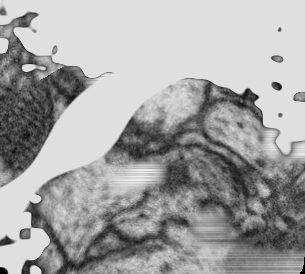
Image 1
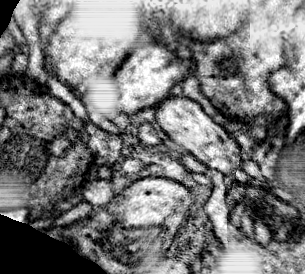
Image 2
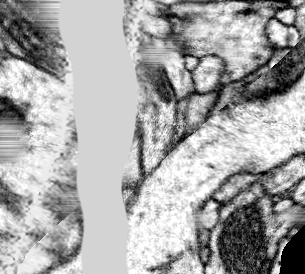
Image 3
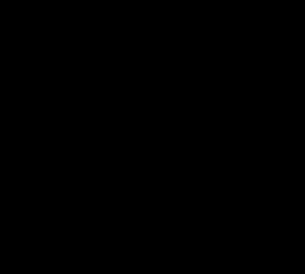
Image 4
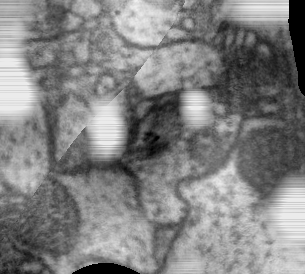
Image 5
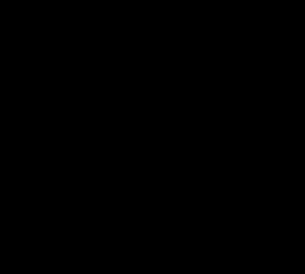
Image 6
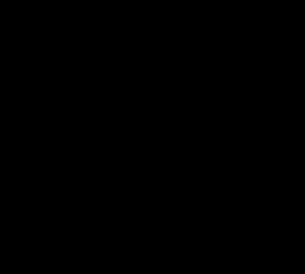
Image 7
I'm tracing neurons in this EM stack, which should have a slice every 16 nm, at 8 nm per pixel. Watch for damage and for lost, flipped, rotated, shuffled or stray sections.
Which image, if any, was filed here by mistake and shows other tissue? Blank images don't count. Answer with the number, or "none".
3

